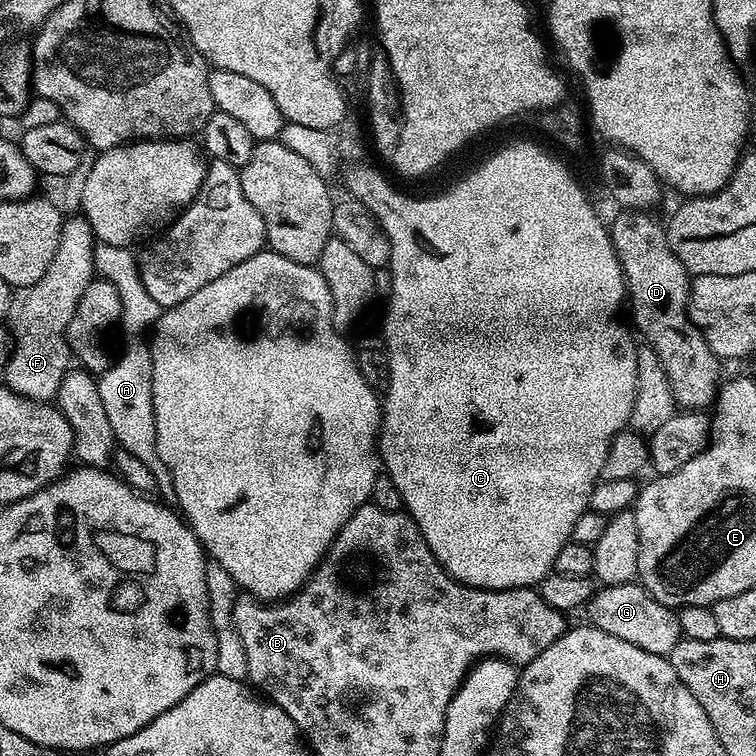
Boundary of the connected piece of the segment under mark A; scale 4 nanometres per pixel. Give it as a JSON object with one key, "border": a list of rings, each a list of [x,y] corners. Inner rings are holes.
{"border":[[[97,243],[94,250],[94,266],[96,276],[108,280],[118,290],[118,298],[122,298],[122,318],[120,328],[128,337],[123,337],[122,347],[113,359],[111,366],[99,373],[96,385],[98,395],[102,398],[102,406],[106,406],[106,419],[110,422],[110,430],[114,430],[114,438],[121,449],[129,451],[138,458],[154,474],[156,492],[171,493],[172,479],[166,466],[158,458],[156,449],[156,427],[154,426],[154,394],[152,379],[154,378],[154,362],[149,341],[140,335],[151,333],[162,309],[154,298],[142,286],[138,256],[131,247],[110,246]],[[124,344],[124,349],[123,348]],[[121,351],[121,352],[120,352]]]}

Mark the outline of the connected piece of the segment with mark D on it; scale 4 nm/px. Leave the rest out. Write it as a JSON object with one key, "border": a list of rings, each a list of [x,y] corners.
{"border":[[[620,210],[617,213],[610,220],[612,245],[624,271],[630,304],[632,300],[635,331],[640,331],[644,335],[643,343],[658,354],[660,368],[666,370],[677,405],[684,410],[707,409],[720,390],[722,361],[710,350],[706,338],[688,316],[693,277],[678,254],[674,254],[665,225],[661,221],[659,224],[651,211]]]}

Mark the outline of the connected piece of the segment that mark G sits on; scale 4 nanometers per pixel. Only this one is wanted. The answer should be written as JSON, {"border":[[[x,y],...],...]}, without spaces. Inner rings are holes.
{"border":[[[639,582],[597,587],[588,599],[587,612],[587,623],[591,627],[606,634],[614,634],[614,638],[622,638],[622,642],[630,642],[630,646],[638,646],[638,650],[646,650],[650,654],[667,656],[682,639],[677,609],[667,608],[665,604],[658,602],[658,598],[648,593]]]}

